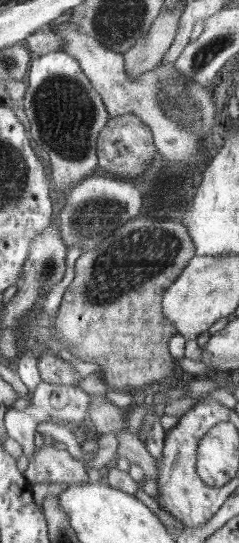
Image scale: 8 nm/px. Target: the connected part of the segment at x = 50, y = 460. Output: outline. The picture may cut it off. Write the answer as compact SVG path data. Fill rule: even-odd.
M50 444L36 447L34 459L28 463L23 475L31 485L51 482L68 486L90 481L85 463L72 457L66 448L57 450Z

